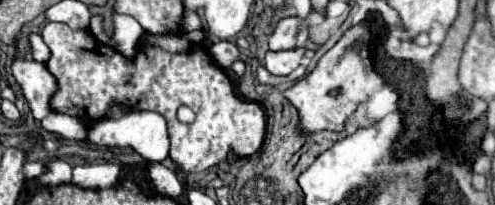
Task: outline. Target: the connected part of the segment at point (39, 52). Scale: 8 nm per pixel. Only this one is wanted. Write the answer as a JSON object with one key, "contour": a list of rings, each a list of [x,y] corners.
{"contour":[[[30,33],[28,39],[30,39],[30,47],[32,47],[32,57],[34,57],[36,61],[40,61],[40,63],[48,61],[48,47],[44,45],[42,37],[40,37],[38,33]]]}

